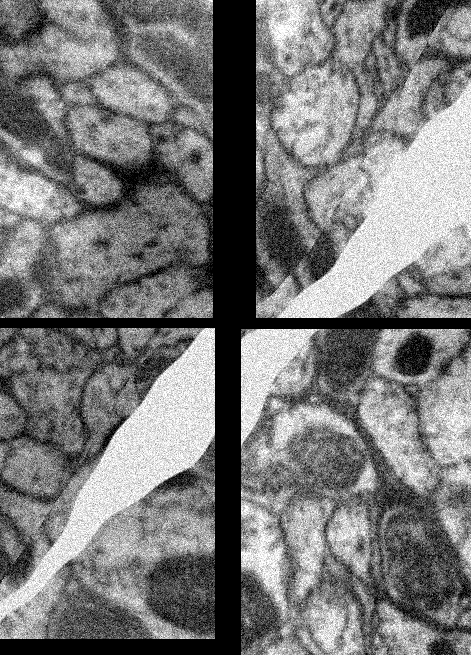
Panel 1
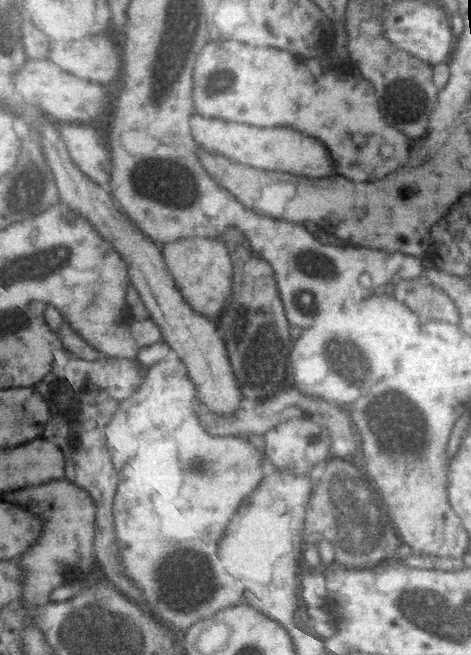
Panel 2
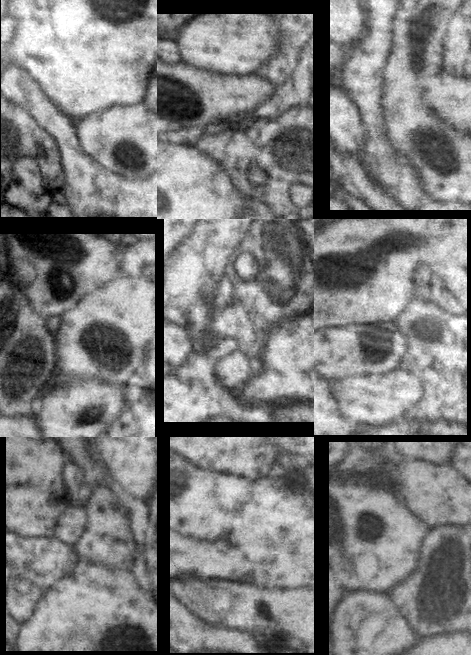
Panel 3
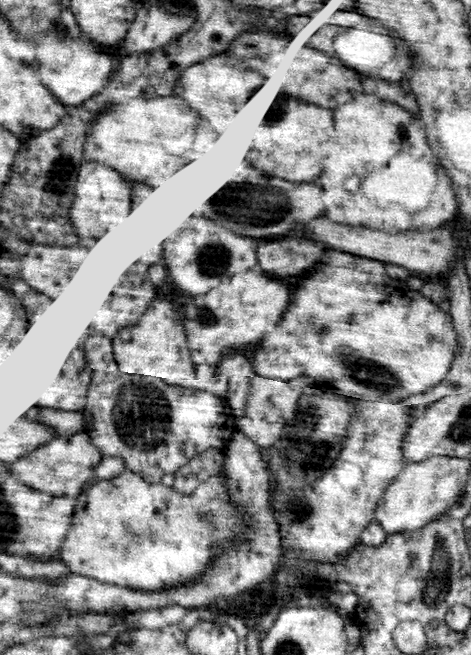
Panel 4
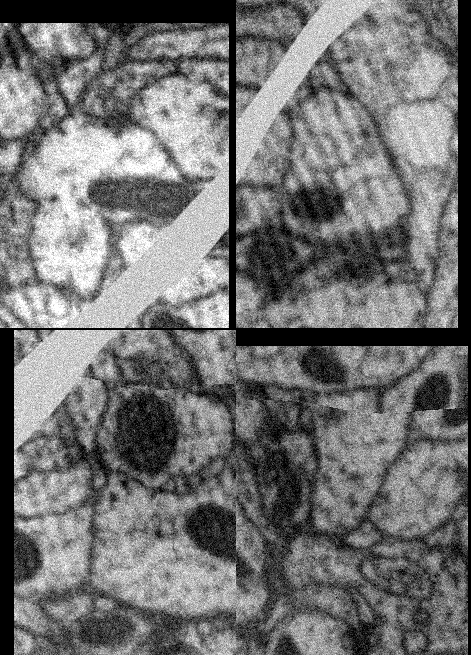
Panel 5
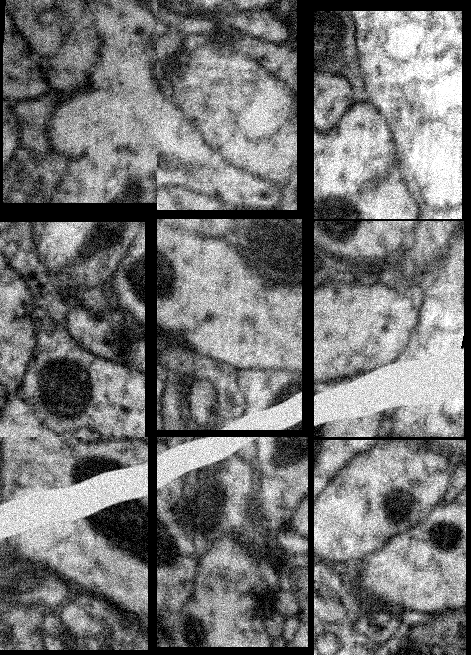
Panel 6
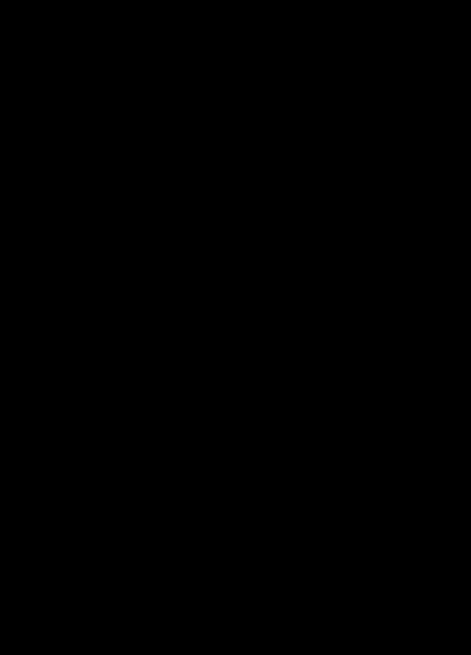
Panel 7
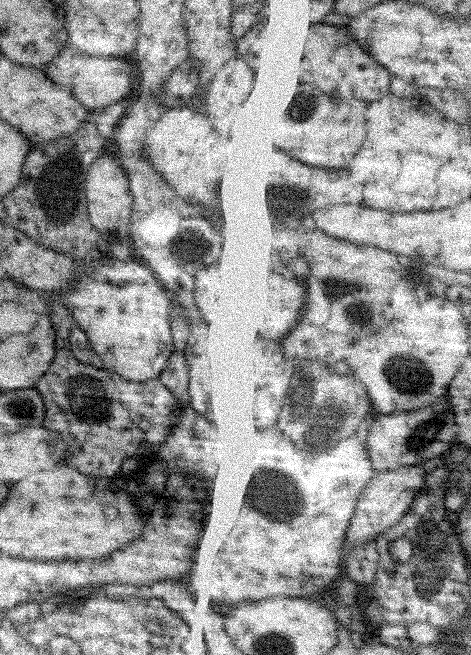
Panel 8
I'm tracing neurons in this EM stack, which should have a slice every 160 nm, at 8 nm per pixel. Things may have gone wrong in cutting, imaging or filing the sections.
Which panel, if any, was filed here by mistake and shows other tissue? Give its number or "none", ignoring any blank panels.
none

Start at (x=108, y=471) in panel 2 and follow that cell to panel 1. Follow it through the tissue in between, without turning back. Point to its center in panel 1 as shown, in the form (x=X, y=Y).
(x=49, y=374)

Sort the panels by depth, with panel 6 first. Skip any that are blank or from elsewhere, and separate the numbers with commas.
6, 5, 4, 8, 3, 2, 1

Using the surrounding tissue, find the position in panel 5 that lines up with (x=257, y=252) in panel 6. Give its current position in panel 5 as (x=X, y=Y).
(x=258, y=264)

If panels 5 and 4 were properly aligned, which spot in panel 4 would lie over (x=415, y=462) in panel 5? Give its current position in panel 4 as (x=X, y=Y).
(x=434, y=460)

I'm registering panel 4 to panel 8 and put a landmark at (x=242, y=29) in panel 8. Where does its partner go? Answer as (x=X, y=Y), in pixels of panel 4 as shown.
(x=231, y=24)

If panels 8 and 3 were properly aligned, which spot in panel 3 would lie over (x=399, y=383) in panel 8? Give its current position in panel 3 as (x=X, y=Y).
(x=93, y=343)

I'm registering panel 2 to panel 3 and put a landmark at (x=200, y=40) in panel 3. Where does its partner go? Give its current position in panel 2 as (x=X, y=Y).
(x=1, y=528)

